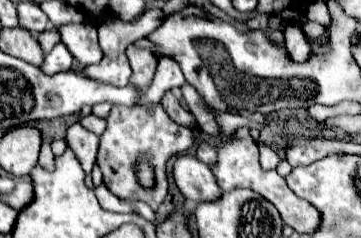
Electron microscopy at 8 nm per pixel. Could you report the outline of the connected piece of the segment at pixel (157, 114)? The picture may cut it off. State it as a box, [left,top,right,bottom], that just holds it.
[98,105,194,211]

